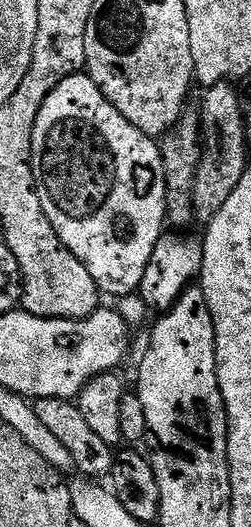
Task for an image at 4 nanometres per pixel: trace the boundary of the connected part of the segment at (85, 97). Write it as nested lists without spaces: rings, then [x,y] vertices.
[[[79,72],[63,79],[47,95],[35,119],[31,151],[39,203],[43,203],[43,211],[67,251],[91,271],[91,279],[102,294],[110,293],[114,299],[136,294],[143,283],[143,271],[147,271],[147,259],[151,259],[151,251],[155,251],[155,243],[159,243],[167,225],[160,144],[136,129],[106,99],[101,86]]]

